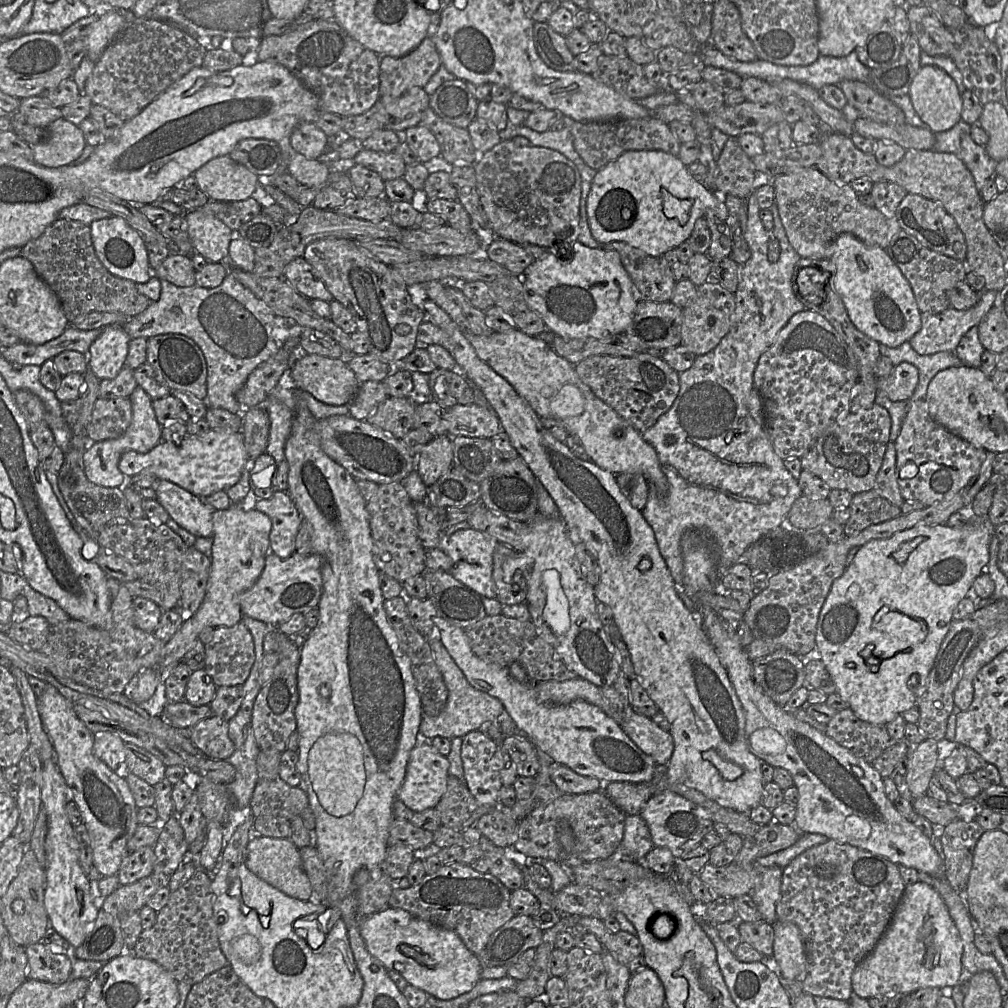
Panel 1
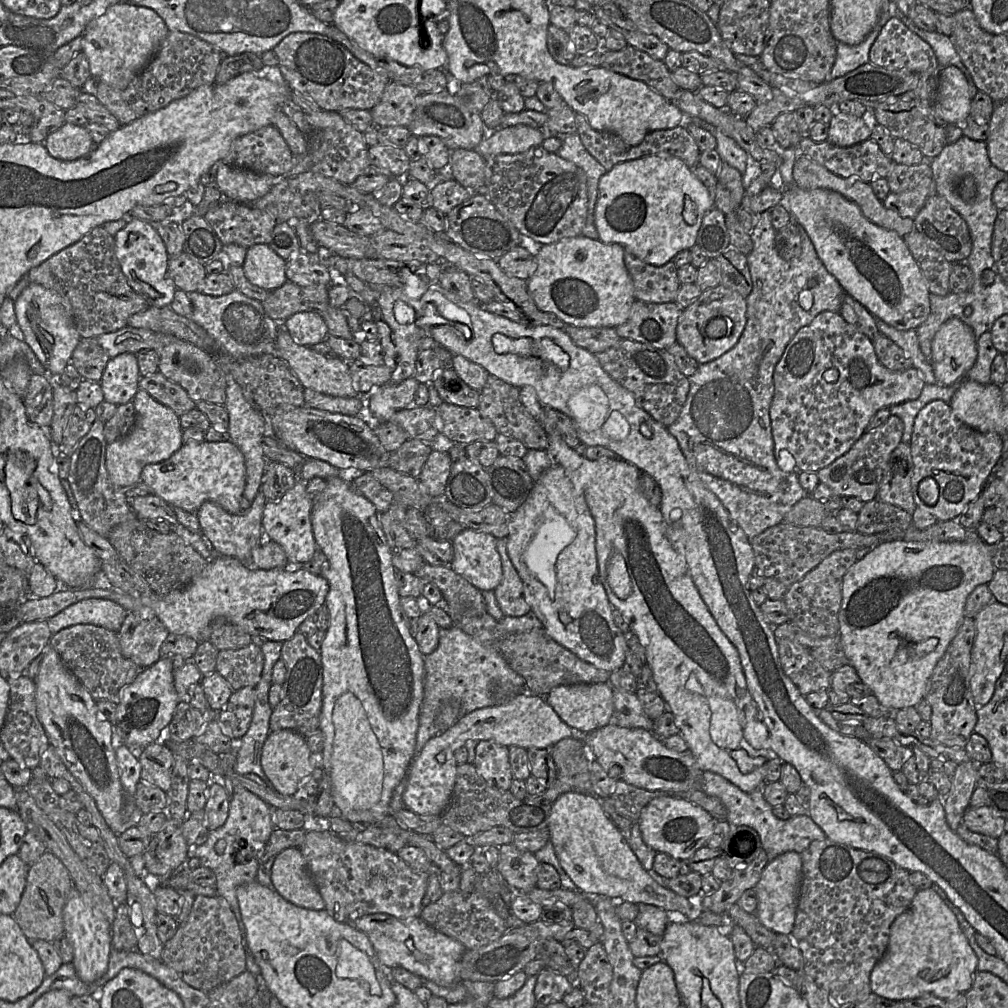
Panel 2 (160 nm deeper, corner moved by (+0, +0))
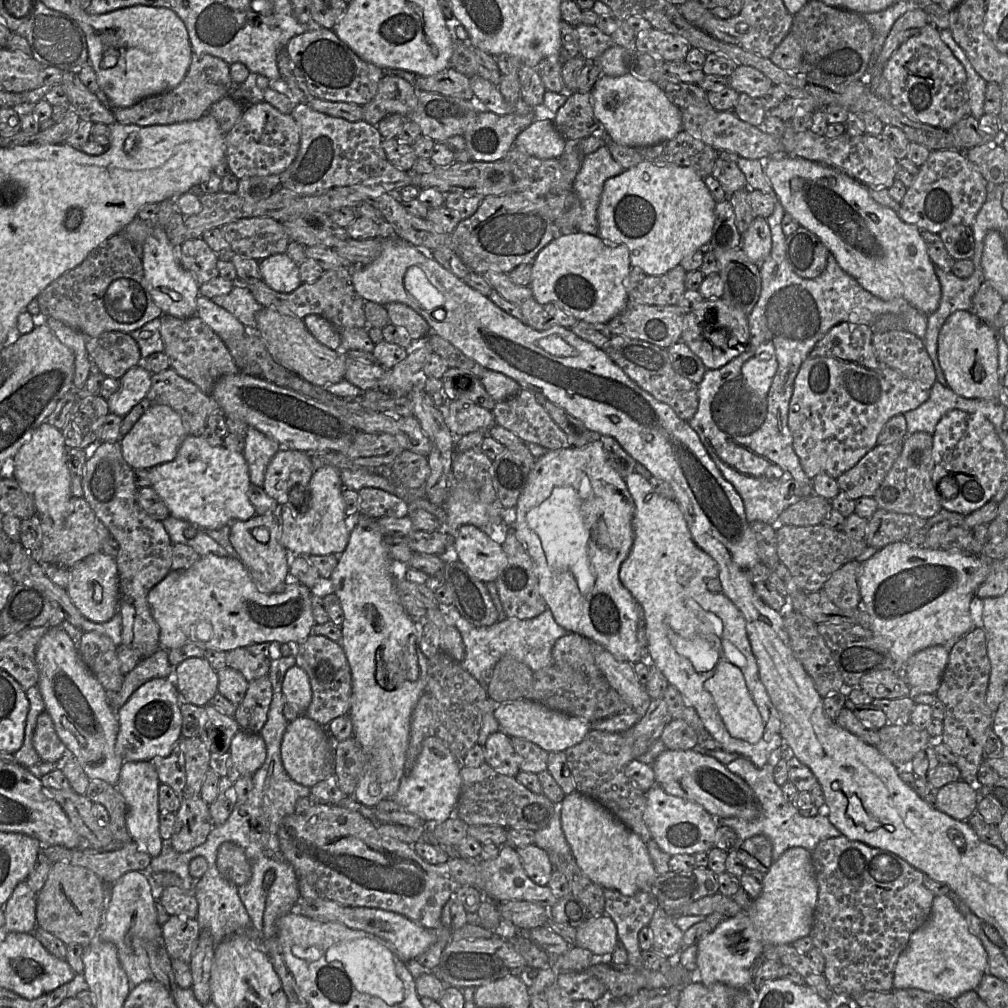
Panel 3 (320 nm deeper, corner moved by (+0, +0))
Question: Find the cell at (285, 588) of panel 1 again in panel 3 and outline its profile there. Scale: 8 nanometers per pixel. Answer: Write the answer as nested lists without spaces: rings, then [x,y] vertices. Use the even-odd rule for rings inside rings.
[[[208,554],[187,569],[170,571],[150,590],[148,603],[165,650],[195,645],[227,652],[262,642],[302,643],[316,624],[307,586],[291,579],[282,592],[263,593],[247,568],[231,555]]]

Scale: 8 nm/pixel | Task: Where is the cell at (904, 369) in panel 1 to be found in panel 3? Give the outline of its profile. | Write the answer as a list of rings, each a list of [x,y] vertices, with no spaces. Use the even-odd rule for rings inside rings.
[[[841,322],[833,326],[810,352],[794,379],[788,427],[793,451],[811,480],[818,475],[837,479],[877,445],[878,435],[890,418],[916,409],[930,395],[929,389],[878,359],[872,343],[873,333],[874,329],[867,324]]]

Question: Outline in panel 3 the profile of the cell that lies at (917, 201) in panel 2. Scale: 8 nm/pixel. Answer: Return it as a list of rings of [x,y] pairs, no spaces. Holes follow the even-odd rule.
[[[945,149],[930,151],[926,162],[919,167],[914,183],[907,188],[898,214],[904,222],[934,234],[959,224],[971,228],[986,201],[987,186],[988,181],[964,152]]]

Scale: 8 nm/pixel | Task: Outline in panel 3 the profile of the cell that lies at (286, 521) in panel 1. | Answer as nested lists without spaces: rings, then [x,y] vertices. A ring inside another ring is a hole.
[[[323,466],[317,469],[306,488],[304,504],[298,506],[285,503],[279,506],[281,515],[280,543],[292,556],[340,555],[349,541],[351,518],[345,511],[342,497],[344,489],[340,470],[333,466]]]

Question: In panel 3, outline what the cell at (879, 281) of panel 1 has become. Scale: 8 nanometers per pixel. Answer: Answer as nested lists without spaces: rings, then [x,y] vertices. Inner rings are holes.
[[[792,155],[774,156],[766,160],[764,169],[765,174],[786,213],[790,214],[800,226],[806,228],[820,238],[830,253],[835,257],[839,266],[852,276],[865,290],[884,301],[904,299],[911,306],[925,315],[930,315],[937,309],[941,299],[941,285],[936,274],[935,266],[927,253],[925,243],[921,237],[921,230],[917,226],[904,222],[897,212],[877,203],[871,197],[869,188],[858,180],[848,176],[846,173],[838,169],[834,169],[822,163]]]

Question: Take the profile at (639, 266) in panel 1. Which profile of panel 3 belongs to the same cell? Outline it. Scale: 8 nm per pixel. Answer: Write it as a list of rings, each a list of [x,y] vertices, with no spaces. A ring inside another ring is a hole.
[[[680,265],[674,267],[667,273],[658,276],[647,275],[639,268],[632,267],[628,281],[629,300],[647,305],[677,305],[686,290],[684,283],[685,276],[686,271]]]

